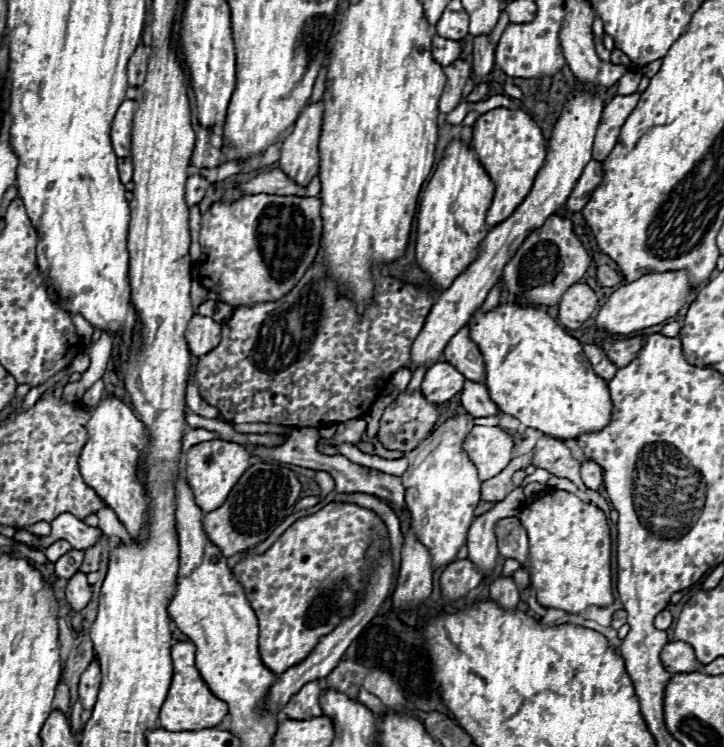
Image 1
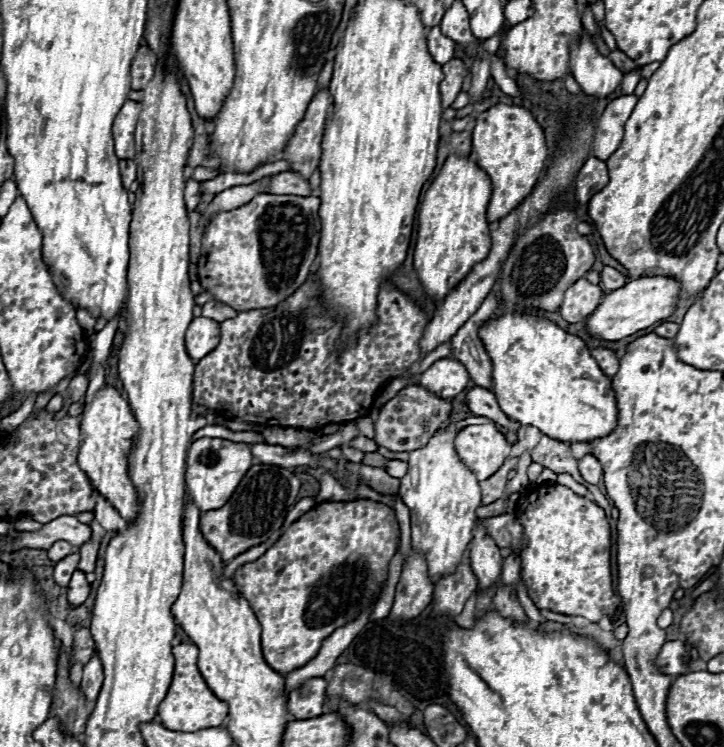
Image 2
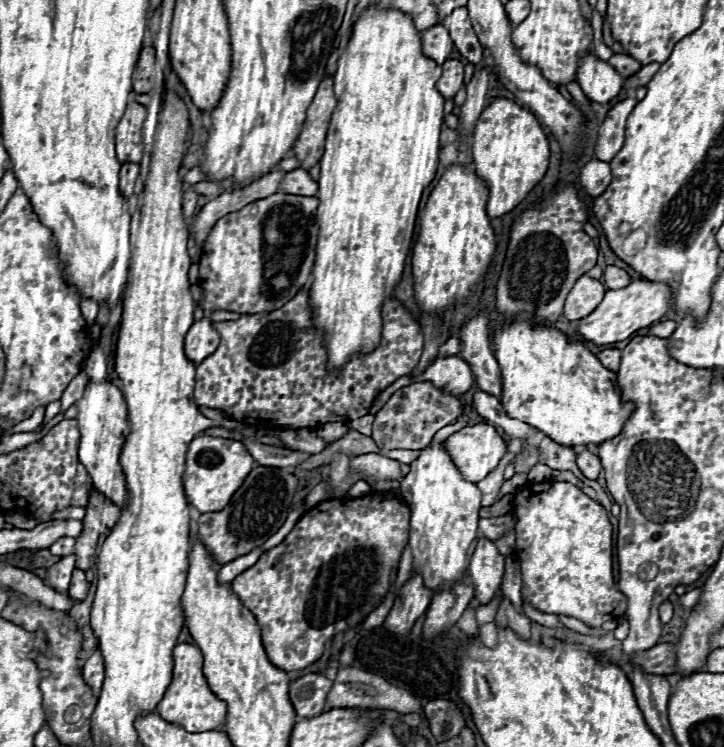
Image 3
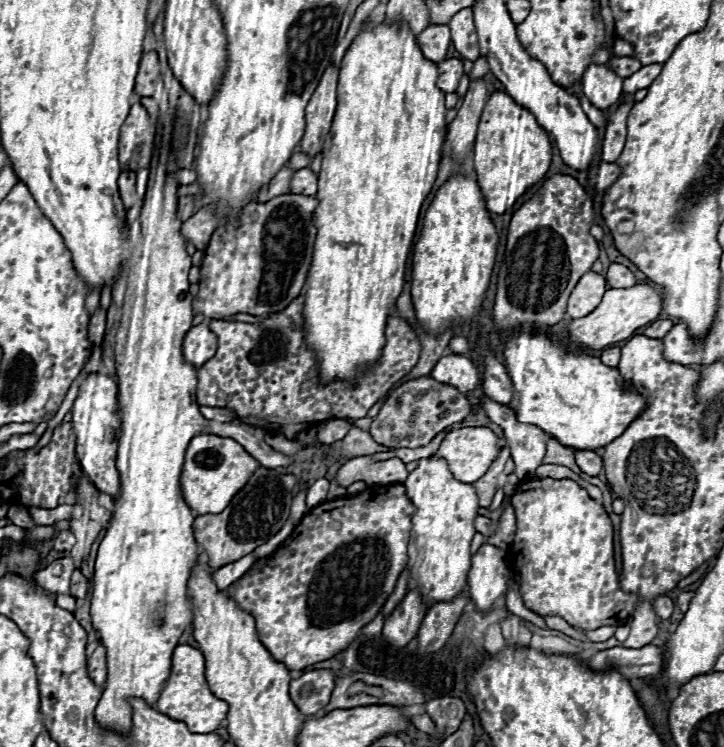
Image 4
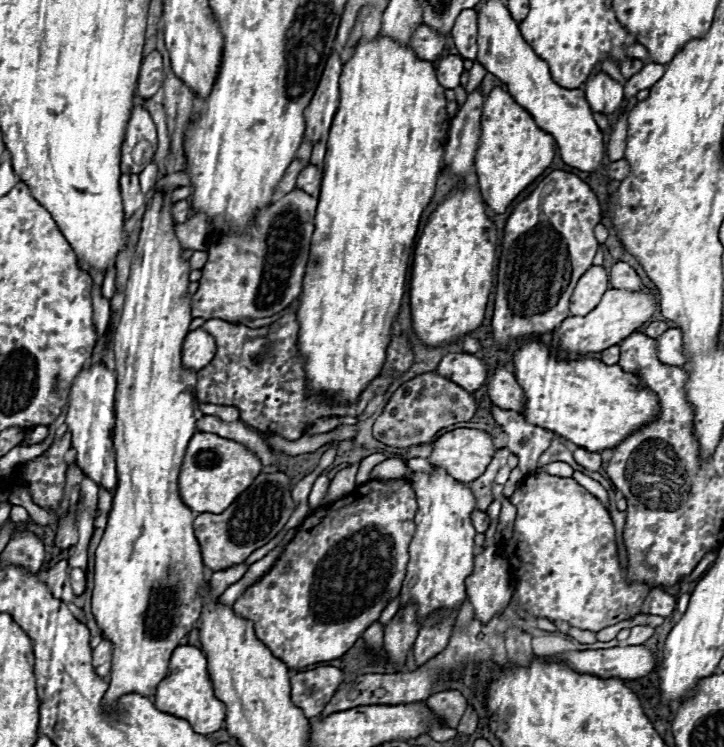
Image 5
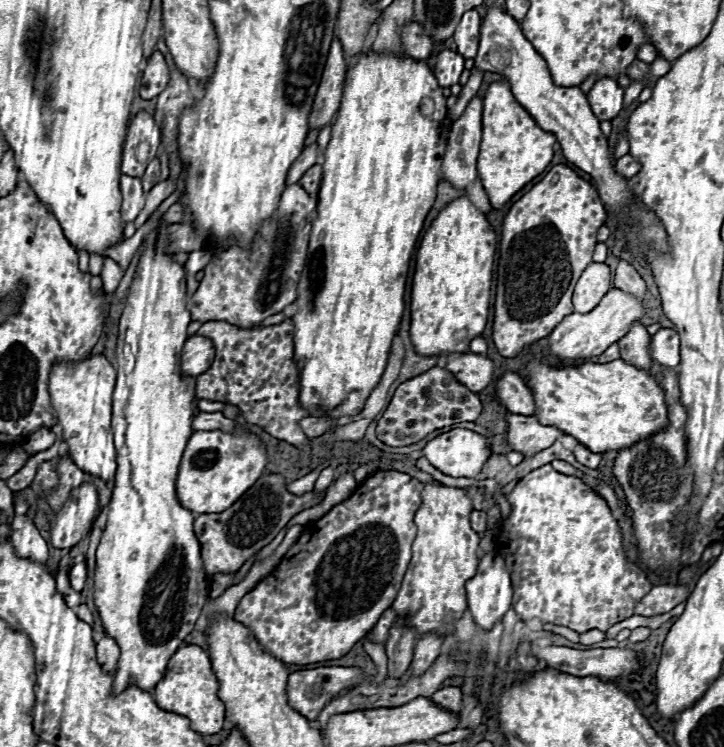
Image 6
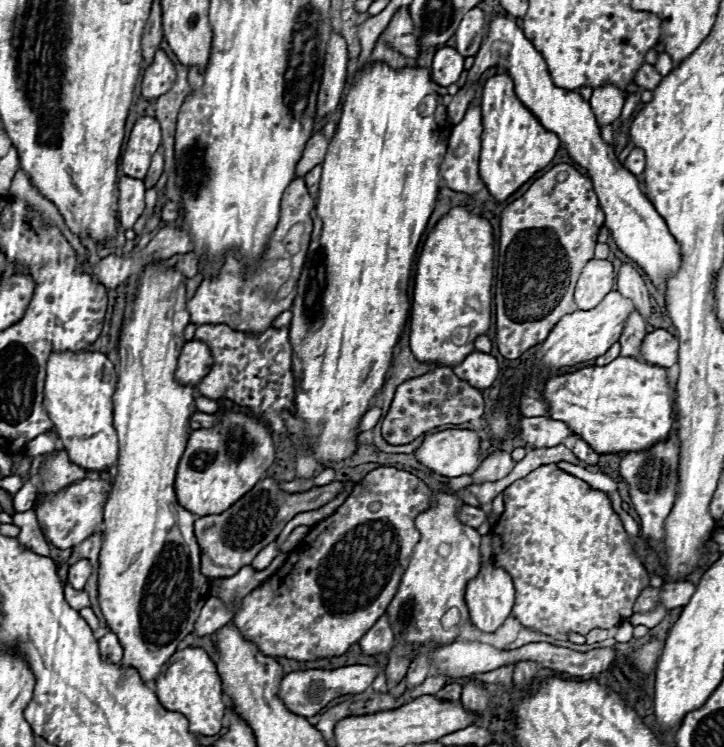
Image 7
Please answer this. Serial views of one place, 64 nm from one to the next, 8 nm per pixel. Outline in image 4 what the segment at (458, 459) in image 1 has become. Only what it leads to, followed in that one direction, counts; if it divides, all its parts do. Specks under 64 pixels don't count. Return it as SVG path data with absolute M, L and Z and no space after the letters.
M422 458L418 468L410 472L410 476L404 482L408 496L412 498L416 512L412 516L412 536L408 544L408 588L406 590L418 590L424 598L426 608L434 606L436 602L450 602L458 598L464 592L466 586L466 574L472 566L470 558L470 542L476 534L474 518L478 516L478 496L472 484L458 482L452 472L448 470L446 460L442 458Z

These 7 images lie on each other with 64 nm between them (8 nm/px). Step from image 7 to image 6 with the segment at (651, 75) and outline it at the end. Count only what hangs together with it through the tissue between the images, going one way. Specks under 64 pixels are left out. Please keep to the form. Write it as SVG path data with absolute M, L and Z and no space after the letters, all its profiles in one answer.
M636 60L636 62L628 68L628 76L630 76L632 80L638 80L638 82L646 80L648 74L650 74L650 64L646 64L646 62L642 62L642 60Z

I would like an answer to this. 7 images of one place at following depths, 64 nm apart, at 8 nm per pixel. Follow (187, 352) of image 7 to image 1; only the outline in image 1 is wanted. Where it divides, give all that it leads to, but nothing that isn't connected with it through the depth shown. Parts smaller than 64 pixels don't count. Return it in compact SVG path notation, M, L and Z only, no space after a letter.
M196 314L186 330L186 342L192 356L204 356L220 344L220 324L208 316Z

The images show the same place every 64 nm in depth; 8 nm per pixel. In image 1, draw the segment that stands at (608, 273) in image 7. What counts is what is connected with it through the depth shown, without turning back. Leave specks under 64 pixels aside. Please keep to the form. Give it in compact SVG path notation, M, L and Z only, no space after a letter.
M574 284L564 292L558 306L558 322L566 330L574 330L590 318L598 306L598 296L588 284Z

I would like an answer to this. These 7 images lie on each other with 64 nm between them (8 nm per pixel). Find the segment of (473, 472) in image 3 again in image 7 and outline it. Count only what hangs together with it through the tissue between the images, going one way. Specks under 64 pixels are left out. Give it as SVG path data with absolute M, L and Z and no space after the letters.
M452 428L434 432L414 450L414 458L440 476L456 478L472 474L484 460L482 440L472 430Z

